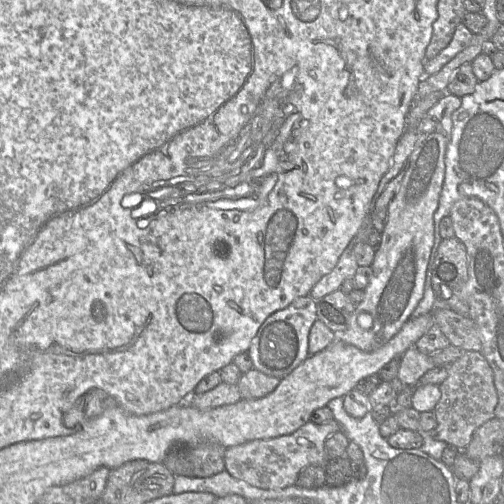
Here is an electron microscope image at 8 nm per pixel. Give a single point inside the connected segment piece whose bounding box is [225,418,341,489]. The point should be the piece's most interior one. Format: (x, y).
(274, 463)

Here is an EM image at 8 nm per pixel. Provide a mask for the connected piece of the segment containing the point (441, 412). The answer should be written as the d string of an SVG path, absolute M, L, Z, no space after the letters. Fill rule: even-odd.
M467 351L449 365L448 376L439 387L441 398L433 410L437 426L429 433L435 440L465 450L477 428L495 417L498 395L493 370L481 352Z

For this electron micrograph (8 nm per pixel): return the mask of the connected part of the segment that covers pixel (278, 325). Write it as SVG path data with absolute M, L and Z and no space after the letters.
M309 295L293 300L284 309L270 315L253 337L248 353L253 368L278 378L284 378L305 361L309 354L309 333L317 320L316 301Z

